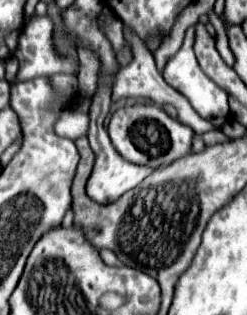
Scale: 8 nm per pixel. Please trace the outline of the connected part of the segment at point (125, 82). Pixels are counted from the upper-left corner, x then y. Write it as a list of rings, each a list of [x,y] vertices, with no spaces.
[[[123,25],[123,35],[125,35],[125,41],[129,43],[129,47],[131,47],[133,59],[131,59],[131,63],[129,63],[127,67],[121,69],[121,77],[117,77],[117,87],[113,87],[112,89],[112,101],[116,102],[119,97],[149,97],[149,99],[153,99],[159,107],[163,107],[165,103],[171,103],[171,105],[177,109],[177,113],[179,113],[179,121],[185,123],[185,125],[189,125],[197,135],[203,135],[203,133],[207,133],[207,131],[215,131],[217,127],[215,127],[211,121],[201,119],[201,117],[193,111],[193,107],[189,105],[189,101],[185,101],[185,97],[183,97],[181,93],[177,93],[173,87],[169,87],[169,85],[165,83],[165,79],[159,75],[159,71],[157,71],[157,67],[155,67],[155,59],[153,59],[151,51],[147,49],[145,41],[143,41],[141,37],[137,37],[137,33],[135,33],[129,25]]]

